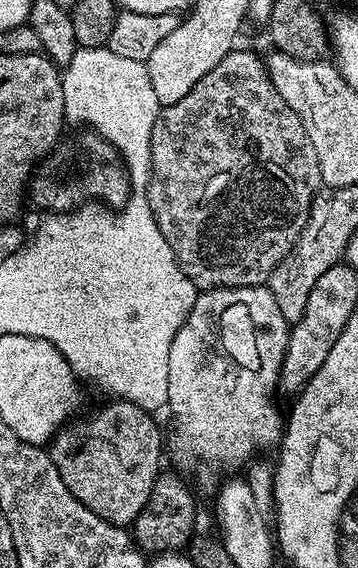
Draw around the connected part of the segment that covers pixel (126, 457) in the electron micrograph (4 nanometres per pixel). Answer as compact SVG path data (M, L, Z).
M124 399L108 402L112 403L98 408L92 419L86 420L85 423L73 422L61 427L52 436L47 453L58 469L62 481L66 481L66 489L70 489L70 493L74 493L74 497L78 497L78 501L82 501L82 505L90 509L90 513L102 517L102 521L112 523L115 527L127 528L135 524L138 513L142 513L146 501L150 501L154 481L162 470L160 427L152 420L155 418L138 405L128 403Z

